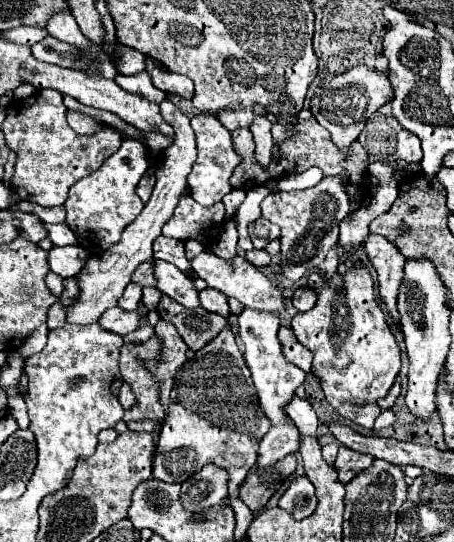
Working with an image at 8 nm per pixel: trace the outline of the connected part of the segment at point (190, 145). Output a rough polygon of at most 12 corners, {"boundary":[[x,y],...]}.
{"boundary":[[169,98],[173,124],[157,182],[121,240],[77,274],[73,324],[97,322],[131,274],[153,258],[197,156],[189,118]]}

